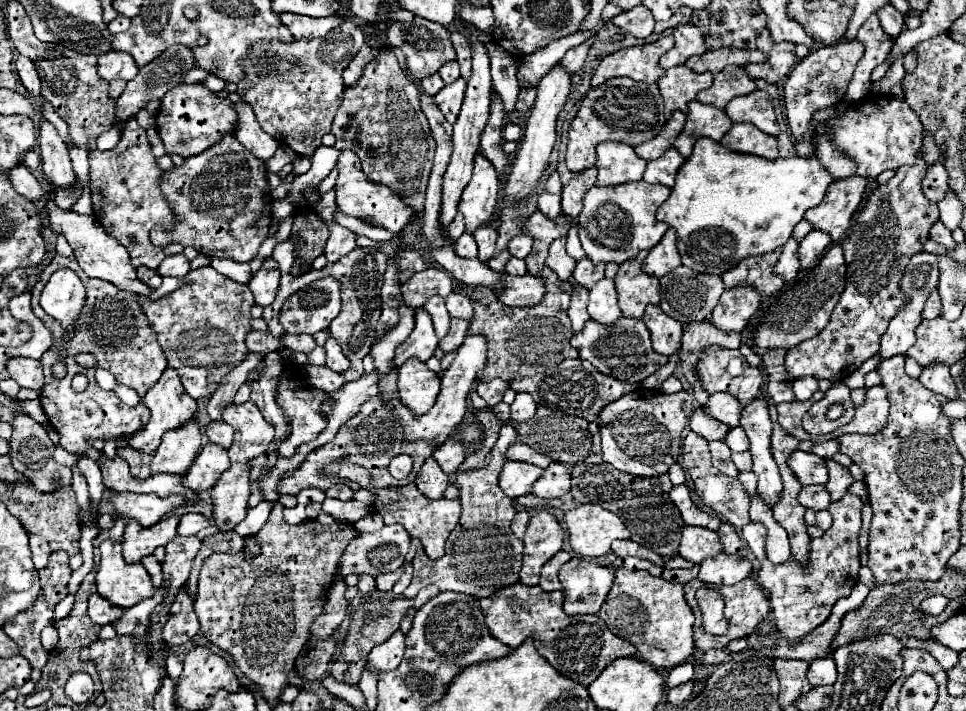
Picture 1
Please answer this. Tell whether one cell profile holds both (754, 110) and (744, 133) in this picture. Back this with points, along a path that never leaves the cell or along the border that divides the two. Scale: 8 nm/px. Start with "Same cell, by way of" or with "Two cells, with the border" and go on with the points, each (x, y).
Two cells, with the border (733, 123), (754, 124), (756, 128), (759, 128), (762, 132), (765, 132), (767, 135), (776, 137)

